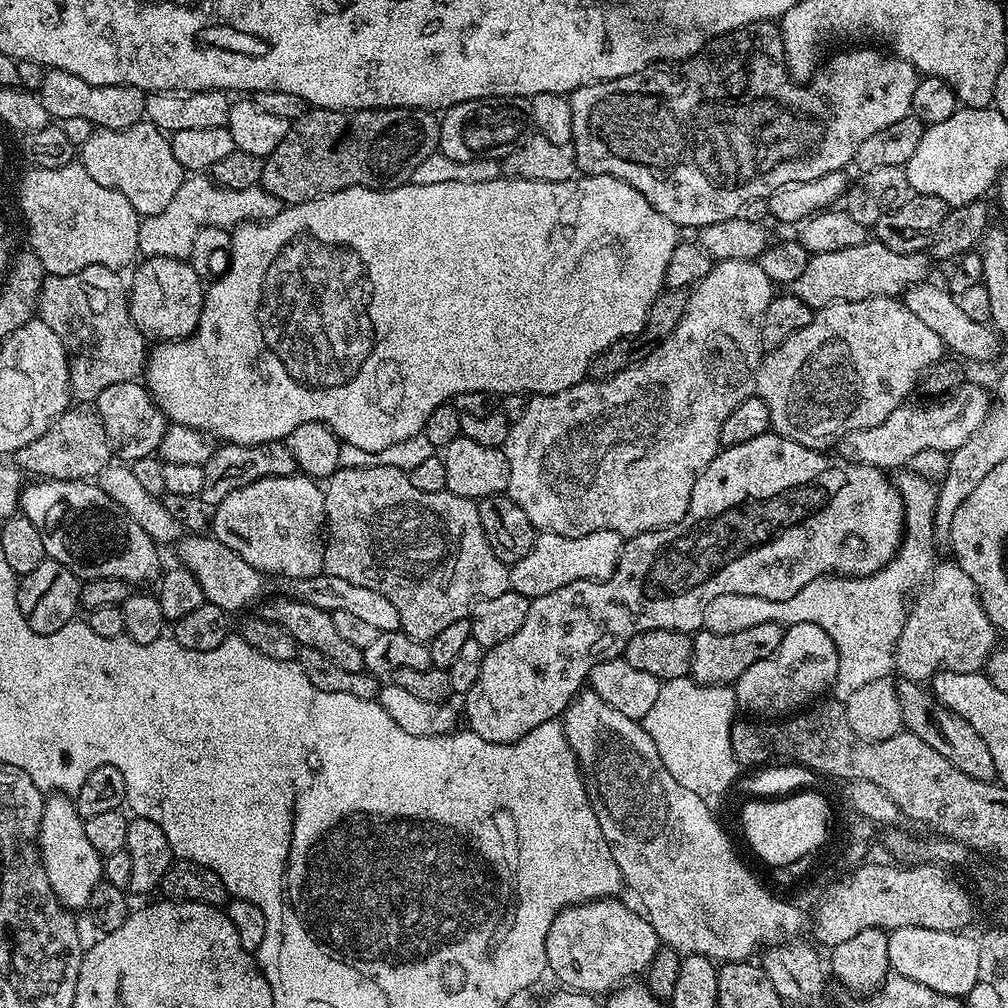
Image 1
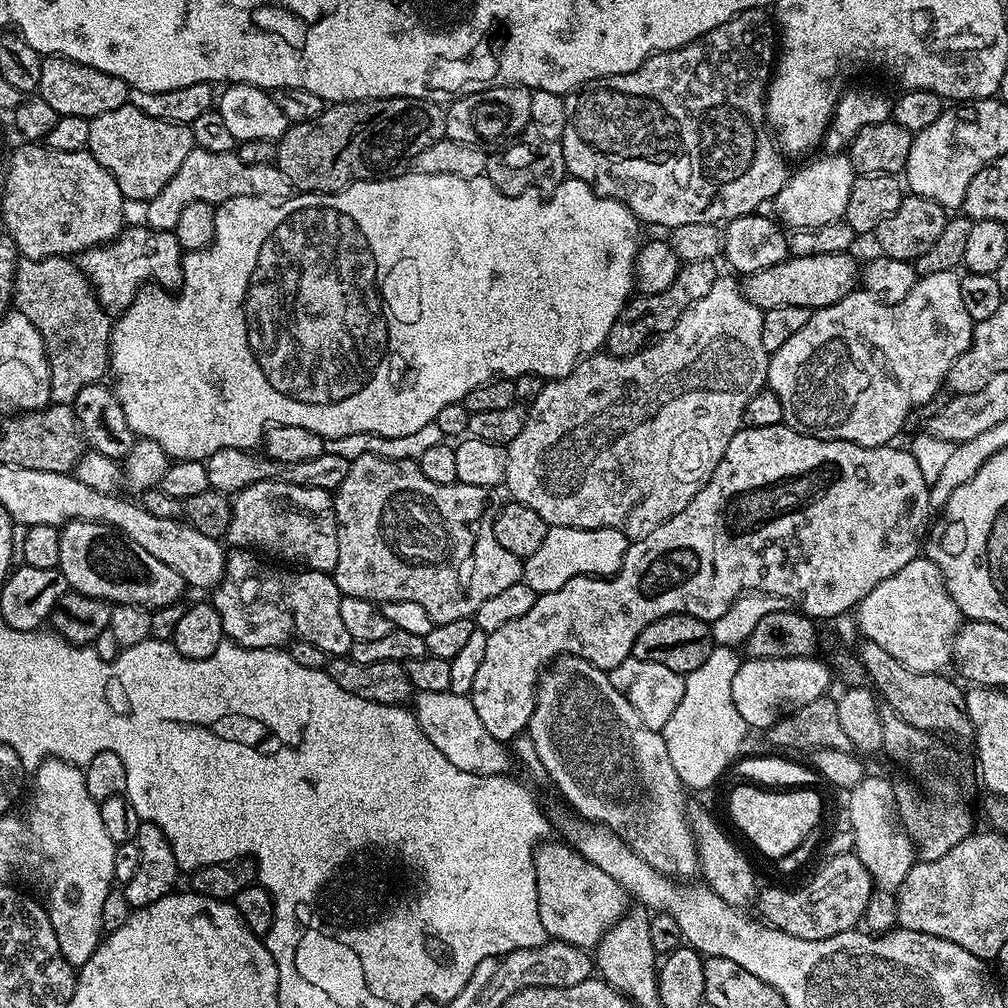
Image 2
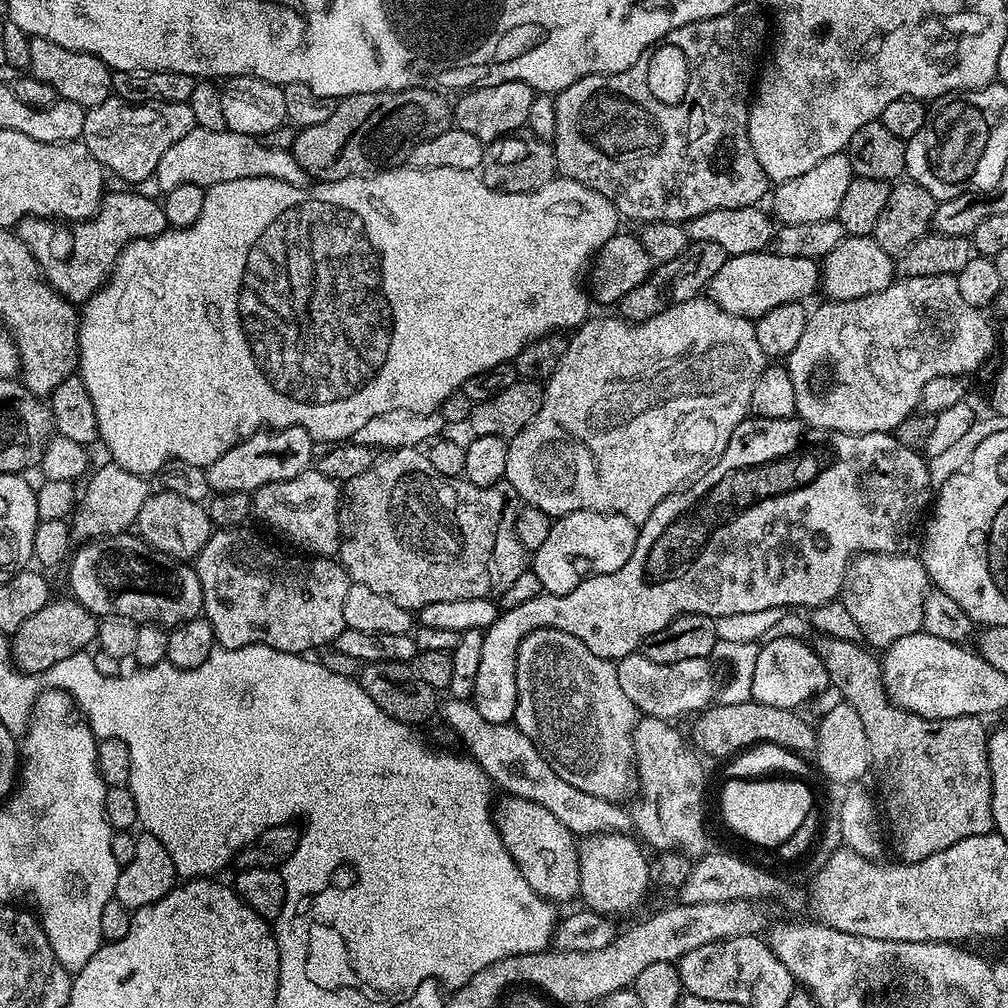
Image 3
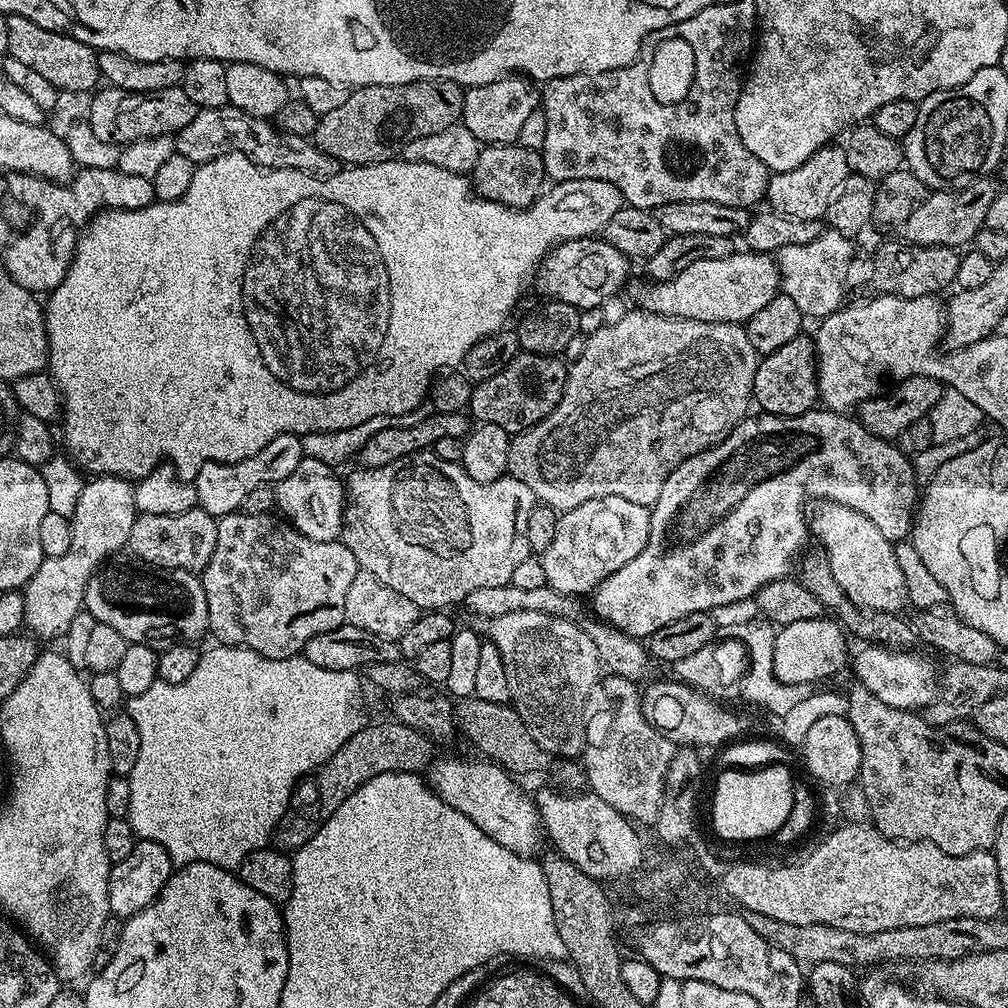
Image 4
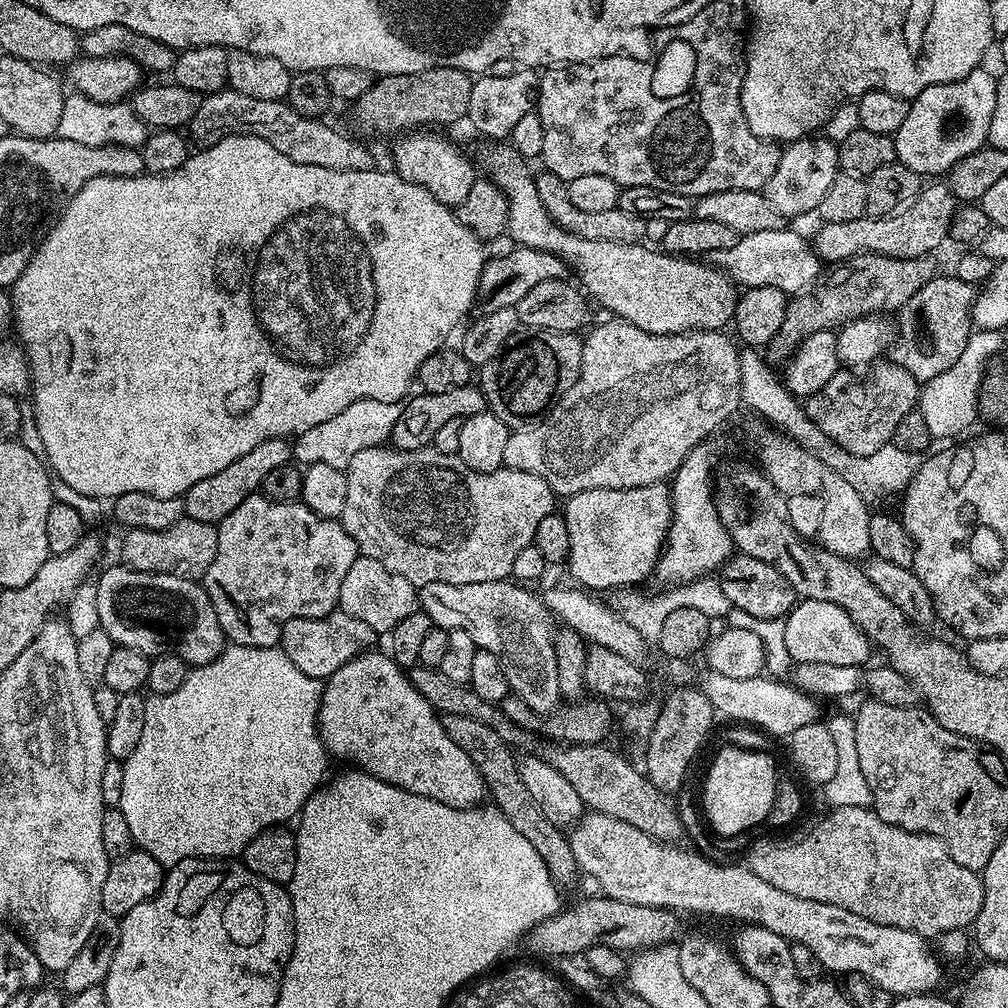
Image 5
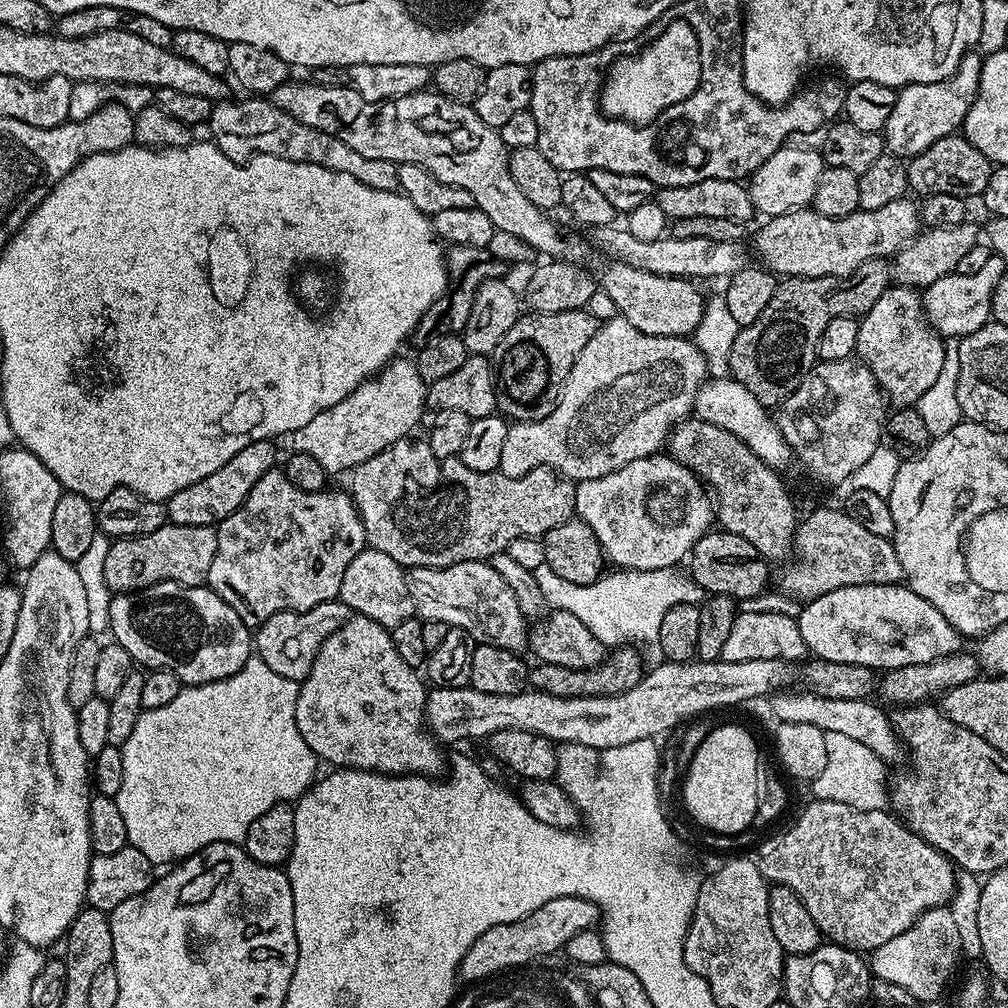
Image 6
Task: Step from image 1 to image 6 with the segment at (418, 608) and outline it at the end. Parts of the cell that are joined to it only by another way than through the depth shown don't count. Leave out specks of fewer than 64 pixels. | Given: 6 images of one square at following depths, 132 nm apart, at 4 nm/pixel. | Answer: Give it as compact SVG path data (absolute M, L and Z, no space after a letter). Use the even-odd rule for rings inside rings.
M405 438L394 442L388 448L374 454L372 458L368 458L350 472L350 477L352 477L350 495L356 503L358 514L362 518L364 539L367 547L374 550L382 550L382 554L390 554L390 558L394 558L394 562L401 564L405 570L411 568L449 568L458 562L466 562L467 560L488 562L492 556L508 549L510 542L514 542L514 538L522 538L523 536L542 538L550 530L554 530L554 526L562 526L562 522L566 522L576 516L576 484L569 480L567 476L557 472L555 468L535 468L521 476L507 476L498 470L494 472L479 472L478 470L470 470L470 466L466 466L457 457L438 458L434 454L434 450L430 450L427 439L414 439Z

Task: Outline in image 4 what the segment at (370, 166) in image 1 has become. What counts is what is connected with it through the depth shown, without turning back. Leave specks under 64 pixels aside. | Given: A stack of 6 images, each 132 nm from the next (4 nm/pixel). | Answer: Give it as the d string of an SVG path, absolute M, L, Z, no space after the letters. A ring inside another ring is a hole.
M419 80L409 84L394 86L366 86L349 91L346 102L330 114L319 117L316 128L312 131L311 141L330 158L339 160L344 166L359 166L362 164L377 164L393 159L403 149L405 144L414 142L414 138L426 138L429 134L439 134L446 126L461 123L464 115L465 89L449 80Z

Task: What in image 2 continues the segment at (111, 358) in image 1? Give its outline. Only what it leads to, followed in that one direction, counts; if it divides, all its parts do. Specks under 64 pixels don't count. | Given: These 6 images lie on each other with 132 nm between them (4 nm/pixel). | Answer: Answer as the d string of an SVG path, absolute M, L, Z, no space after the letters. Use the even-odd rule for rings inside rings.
M51 256L41 260L21 259L12 283L12 300L15 311L26 314L26 318L34 322L38 334L42 334L44 339L44 349L50 366L51 403L72 405L85 386L101 383L105 379L104 375L109 375L108 347L114 320L100 305L100 299L96 297L92 283L85 278L77 263L66 256Z

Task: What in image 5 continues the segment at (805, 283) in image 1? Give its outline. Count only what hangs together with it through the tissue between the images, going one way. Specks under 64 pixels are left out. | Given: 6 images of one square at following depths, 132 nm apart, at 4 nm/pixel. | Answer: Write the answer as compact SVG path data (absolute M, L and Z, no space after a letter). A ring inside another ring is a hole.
M496 146L488 156L487 175L499 185L508 199L508 231L509 237L516 239L521 248L533 248L549 252L562 258L565 265L576 267L581 276L579 283L583 291L593 300L596 299L602 307L615 319L625 320L638 330L646 330L650 334L682 334L683 332L715 332L724 330L733 323L736 315L738 285L728 273L708 262L696 258L674 256L663 250L651 252L651 247L643 243L627 244L626 242L593 242L591 238L578 238L578 234L570 234L562 226L558 226L542 206L542 198L538 198L536 177L529 161L513 150L510 146Z

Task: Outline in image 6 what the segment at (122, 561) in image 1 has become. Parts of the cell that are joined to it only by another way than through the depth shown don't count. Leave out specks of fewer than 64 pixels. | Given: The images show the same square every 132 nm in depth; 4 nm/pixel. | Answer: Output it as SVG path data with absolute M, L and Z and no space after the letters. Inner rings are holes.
M162 582L139 592L115 593L110 602L109 629L111 639L121 644L137 665L145 664L140 666L148 670L170 670L178 674L184 686L230 678L230 674L236 674L254 655L254 636L249 625L244 624L236 611L207 586L187 588L184 584Z

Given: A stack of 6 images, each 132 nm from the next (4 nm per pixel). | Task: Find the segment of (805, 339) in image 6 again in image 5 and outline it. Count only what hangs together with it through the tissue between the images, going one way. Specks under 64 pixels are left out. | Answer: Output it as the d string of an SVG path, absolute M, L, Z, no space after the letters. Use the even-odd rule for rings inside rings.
M867 252L841 263L825 275L811 290L793 295L788 301L782 330L766 345L766 360L772 366L783 366L792 359L798 346L818 330L839 330L863 316L883 313L883 308L903 308L926 282L937 275L938 268L931 255L918 258L894 258Z

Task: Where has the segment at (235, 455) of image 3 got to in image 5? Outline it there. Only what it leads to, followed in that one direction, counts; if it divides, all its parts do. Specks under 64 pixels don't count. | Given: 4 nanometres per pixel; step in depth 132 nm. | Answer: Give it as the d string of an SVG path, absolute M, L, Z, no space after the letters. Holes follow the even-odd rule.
M270 438L266 442L258 442L250 454L242 454L238 462L230 462L226 470L218 470L218 474L210 474L210 478L202 478L202 482L194 482L190 490L184 493L184 515L189 520L219 525L221 520L237 506L242 506L246 498L253 495L263 485L266 474L278 466L286 466L293 459L293 445L284 438Z

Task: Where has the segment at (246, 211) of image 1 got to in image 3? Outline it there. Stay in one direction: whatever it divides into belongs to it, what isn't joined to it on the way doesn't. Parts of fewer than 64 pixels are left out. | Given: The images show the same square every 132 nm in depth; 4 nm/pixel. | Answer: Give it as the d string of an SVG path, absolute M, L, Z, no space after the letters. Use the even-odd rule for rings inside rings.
M192 128L186 138L174 142L162 162L158 162L154 179L161 193L173 192L183 184L196 184L205 190L218 182L234 182L234 178L274 178L278 182L290 182L290 186L305 186L310 177L293 158L289 150L270 150L255 136L237 132L215 132L205 128Z

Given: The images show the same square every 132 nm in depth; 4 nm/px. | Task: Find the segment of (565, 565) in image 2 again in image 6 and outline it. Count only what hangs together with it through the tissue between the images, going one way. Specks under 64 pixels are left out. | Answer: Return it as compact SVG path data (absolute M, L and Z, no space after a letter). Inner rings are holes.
M657 454L655 456L647 456L646 458L638 458L618 470L606 474L602 478L590 478L589 480L579 481L576 484L576 516L584 520L586 526L590 526L590 530L594 530L594 538L600 543L600 551L604 553L611 563L612 560L616 563L615 567L617 569L645 572L646 570L658 570L659 568L675 568L681 563L679 560L683 556L685 559L691 553L692 548L698 542L698 538L705 536L713 527L714 500L710 495L709 489L705 487L699 476L692 473L686 466L682 466L673 456Z

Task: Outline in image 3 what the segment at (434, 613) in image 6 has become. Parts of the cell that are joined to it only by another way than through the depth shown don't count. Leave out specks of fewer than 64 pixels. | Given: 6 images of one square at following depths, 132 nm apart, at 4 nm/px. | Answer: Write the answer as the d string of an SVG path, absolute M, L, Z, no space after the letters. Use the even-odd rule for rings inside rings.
M537 626L518 646L518 660L515 663L518 702L514 723L530 742L550 762L554 774L570 782L586 794L606 798L613 802L624 802L634 792L636 764L632 735L638 721L636 708L626 698L622 686L618 686L618 674L613 661L598 658L583 644L579 636L566 634L555 626ZM580 684L580 692L572 692Z

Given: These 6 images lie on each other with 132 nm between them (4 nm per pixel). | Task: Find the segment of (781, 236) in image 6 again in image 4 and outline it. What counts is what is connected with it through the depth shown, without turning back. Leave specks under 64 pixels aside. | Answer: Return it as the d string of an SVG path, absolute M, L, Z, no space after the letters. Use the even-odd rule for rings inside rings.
M981 178L959 190L936 190L922 201L918 210L906 218L898 232L910 244L918 246L946 246L957 250L971 245L976 239L978 230L986 222L986 210L990 210L990 202L994 202L998 184L995 179Z

